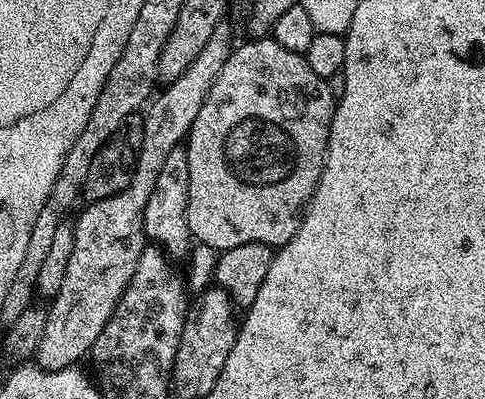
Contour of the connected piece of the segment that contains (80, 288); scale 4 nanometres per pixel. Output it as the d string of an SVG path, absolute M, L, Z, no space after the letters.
M224 26L217 27L211 41L207 41L207 45L203 45L203 53L199 53L199 57L195 57L195 61L191 61L187 73L172 80L168 84L169 88L165 92L162 90L148 104L149 116L146 117L145 123L140 124L141 151L137 154L137 168L133 174L131 185L127 185L127 189L123 189L123 193L115 193L115 197L92 200L88 204L89 208L78 219L75 219L73 230L75 249L71 251L71 261L67 261L67 277L63 281L59 293L52 300L53 307L51 306L48 310L47 330L43 333L43 341L39 341L39 349L35 356L36 366L48 371L58 371L80 364L82 362L80 359L84 355L86 358L92 352L99 333L103 333L103 325L107 325L107 321L111 321L111 315L115 313L129 282L135 277L139 257L147 245L145 210L147 209L147 201L151 201L151 192L155 190L155 181L159 181L159 173L163 173L163 165L167 165L171 153L178 150L188 140L191 125L195 121L195 117L199 117L199 109L203 109L203 101L207 101L215 81L233 51L234 44L229 43L229 35L225 30Z

